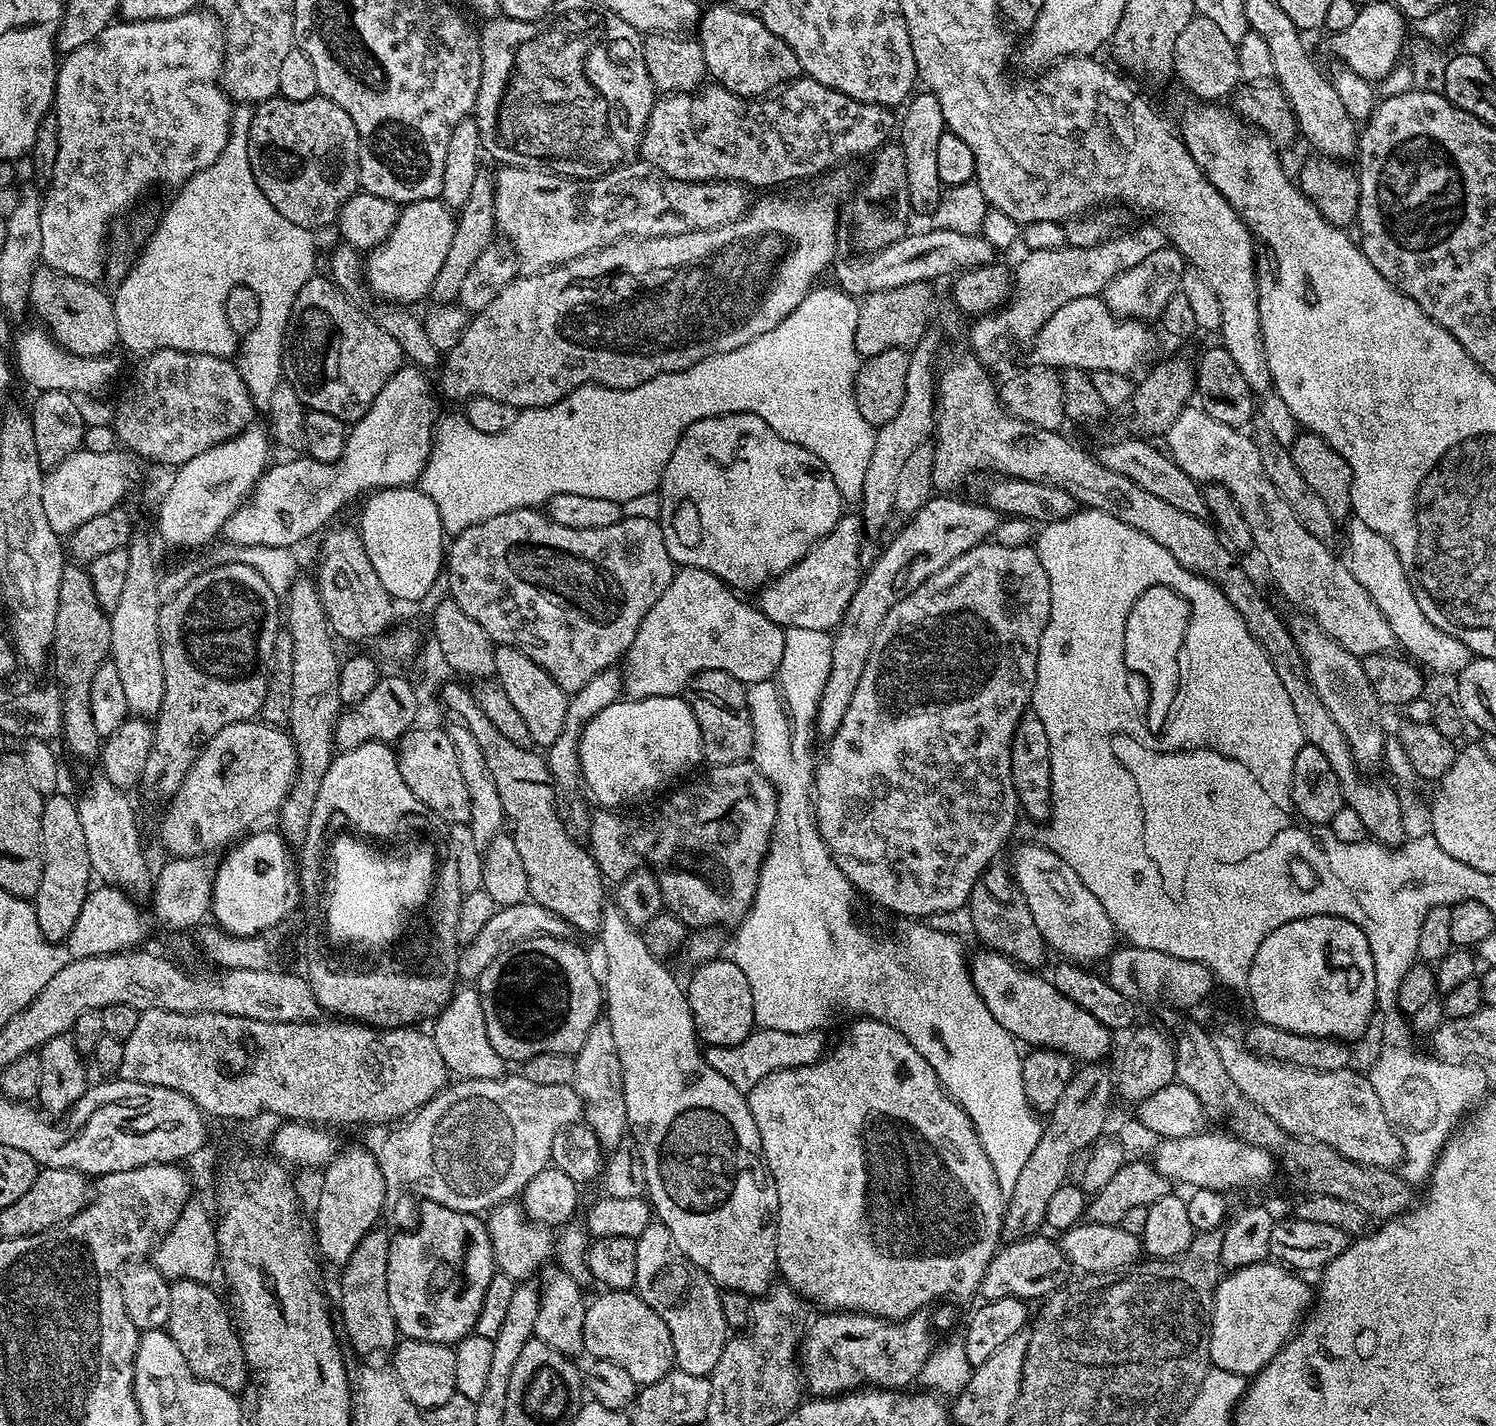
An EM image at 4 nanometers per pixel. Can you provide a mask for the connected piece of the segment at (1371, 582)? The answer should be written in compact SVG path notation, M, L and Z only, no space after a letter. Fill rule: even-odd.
M1349 519L1346 527L1348 527L1348 548L1352 551L1350 567L1354 578L1362 582L1362 588L1382 610L1383 616L1394 632L1397 645L1401 649L1404 648L1405 650L1402 650L1423 667L1428 666L1438 674L1458 676L1473 660L1472 651L1465 643L1458 641L1458 638L1446 634L1444 630L1438 630L1422 614L1422 608L1414 598L1413 588L1406 578L1406 570L1402 570L1402 558L1398 558L1394 546L1390 546L1390 542L1386 542L1386 538L1378 534L1378 530L1370 530L1370 526L1366 526L1366 522L1361 520Z

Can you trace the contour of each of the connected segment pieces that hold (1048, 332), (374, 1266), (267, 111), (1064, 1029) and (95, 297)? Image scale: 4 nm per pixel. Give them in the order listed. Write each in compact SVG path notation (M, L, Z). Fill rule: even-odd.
M1100 296L1074 298L1074 302L1055 311L1030 349L1036 359L1033 361L1041 368L1080 368L1089 374L1106 370L1128 376L1152 352L1152 336L1148 328L1147 323L1117 316Z
M377 1226L372 1229L372 1231L366 1234L366 1238L362 1238L362 1242L358 1242L358 1246L354 1248L354 1254L350 1254L350 1258L342 1266L342 1271L344 1272L340 1276L340 1316L338 1312L338 1320L344 1323L344 1332L348 1335L348 1340L352 1343L352 1348L360 1356L368 1356L371 1352L384 1352L387 1353L389 1350L395 1349L398 1343L398 1333L396 1330L396 1319L394 1314L390 1310L390 1294L388 1293L388 1283L386 1282L386 1266L390 1262L390 1242L392 1241L392 1236L389 1233L383 1232L383 1227Z
M322 95L306 98L306 102L290 102L283 98L262 100L255 105L248 131L248 157L254 182L266 194L266 202L294 226L309 230L335 225L342 206L360 188L360 139L350 114Z
M991 950L971 953L972 981L982 994L982 1002L994 1014L998 1026L1011 1036L1024 1040L1033 1049L1053 1048L1072 1057L1073 1061L1095 1064L1103 1061L1112 1048L1113 1033L1094 1014L1086 1014L1082 1006L1070 1002L1066 994L1054 987L1047 975L1039 976L1036 970L1023 968L1008 956ZM1024 1039L1024 1040L1023 1040Z
M47 266L37 268L30 282L31 311L44 320L40 322L52 340L73 356L106 356L113 351L112 347L120 344L112 296L98 287L97 283L75 280Z

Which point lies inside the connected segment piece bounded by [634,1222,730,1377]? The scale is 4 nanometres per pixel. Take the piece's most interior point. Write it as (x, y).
(681, 1294)

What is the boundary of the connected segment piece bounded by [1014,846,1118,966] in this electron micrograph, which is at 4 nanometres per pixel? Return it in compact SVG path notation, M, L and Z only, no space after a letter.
M1024 848L1016 856L1016 872L1014 879L1026 898L1026 906L1030 906L1030 914L1034 914L1034 926L1038 926L1038 934L1042 934L1045 945L1056 952L1061 952L1061 957L1075 962L1081 966L1092 966L1095 960L1104 962L1114 951L1114 945L1118 940L1115 926L1110 922L1110 914L1102 910L1102 902L1082 886L1082 878L1066 866L1066 862L1058 854L1054 854L1051 848Z

